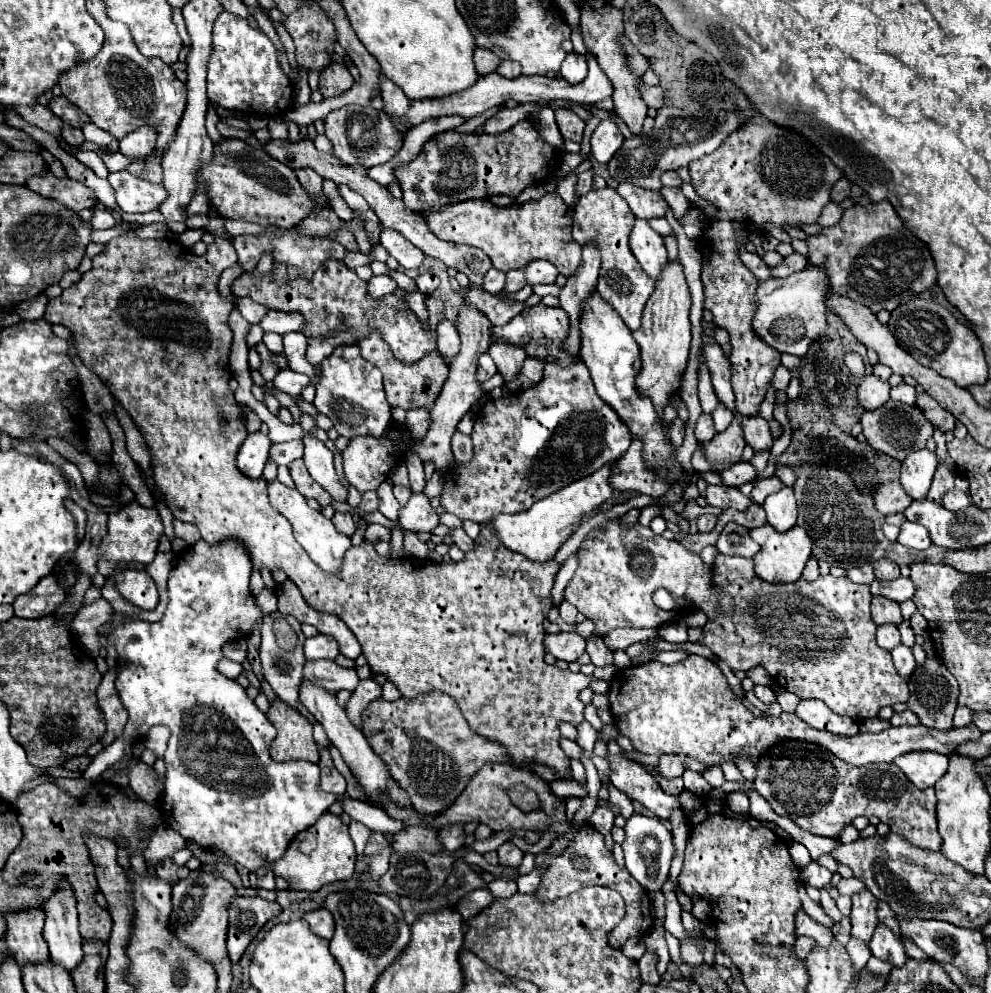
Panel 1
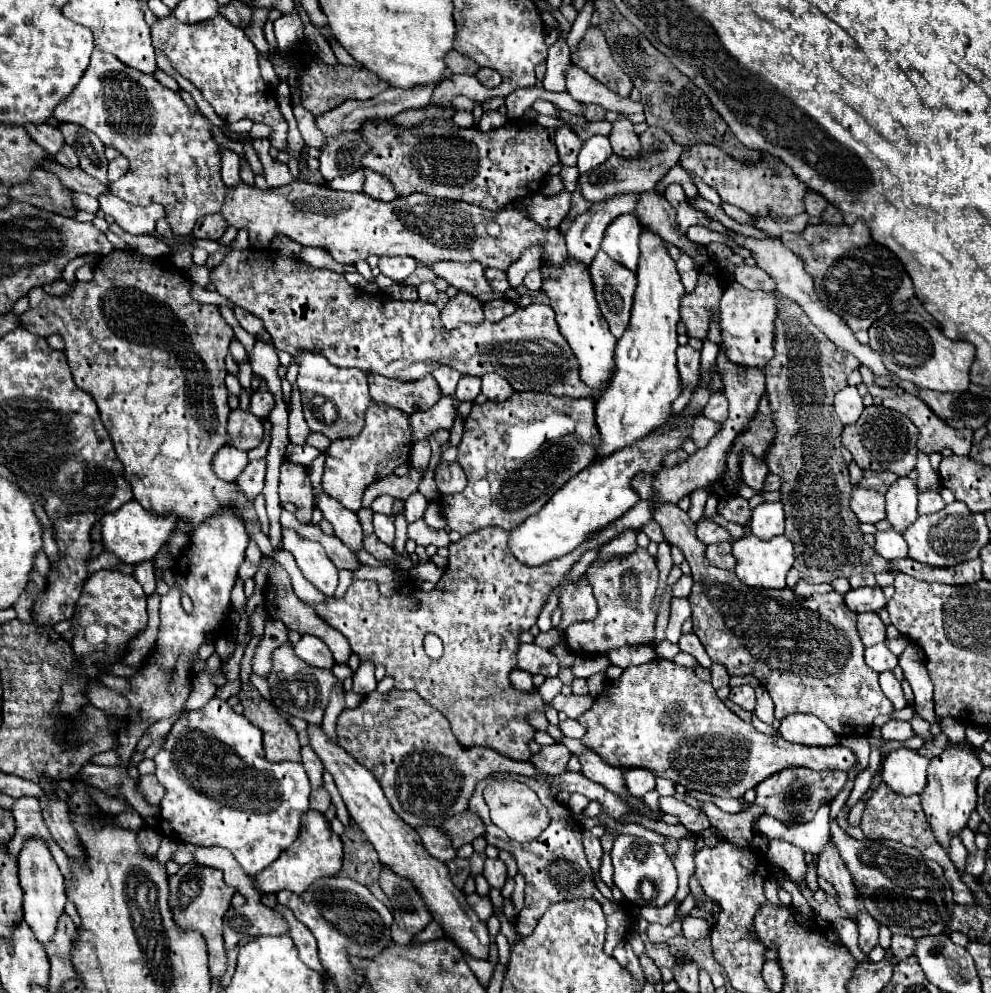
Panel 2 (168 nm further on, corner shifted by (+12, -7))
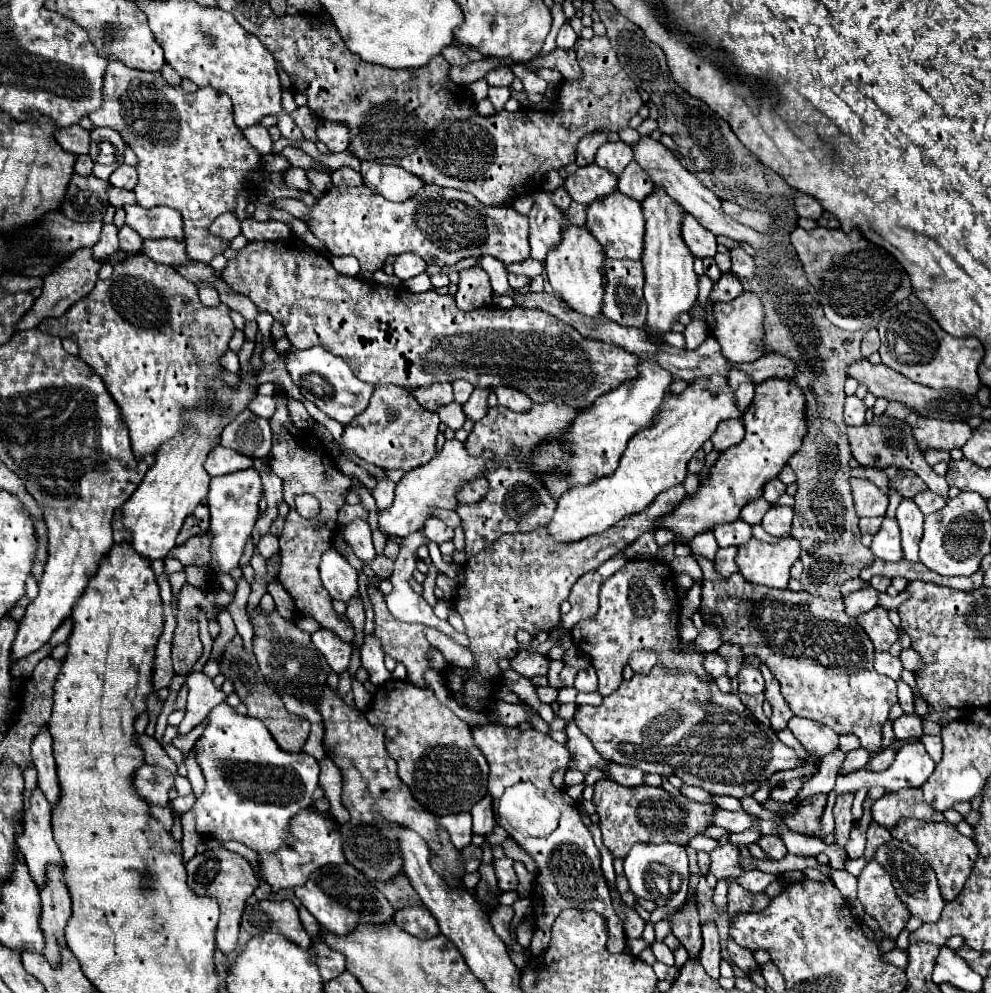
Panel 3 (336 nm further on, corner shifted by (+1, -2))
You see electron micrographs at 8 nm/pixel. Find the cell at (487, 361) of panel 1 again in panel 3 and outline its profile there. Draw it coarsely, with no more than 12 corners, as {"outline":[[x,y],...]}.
{"outline":[[475,388],[463,404],[473,422],[487,412],[489,388]]}

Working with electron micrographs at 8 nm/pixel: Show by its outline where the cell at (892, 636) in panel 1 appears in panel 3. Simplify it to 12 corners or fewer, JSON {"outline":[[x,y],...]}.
{"outline":[[875,652],[875,670],[893,680],[903,664],[891,652]]}

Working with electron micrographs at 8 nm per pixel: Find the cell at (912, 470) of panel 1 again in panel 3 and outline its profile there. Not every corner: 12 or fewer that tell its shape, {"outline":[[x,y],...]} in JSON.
{"outline":[[911,498],[897,508],[905,560],[917,562],[923,512]]}

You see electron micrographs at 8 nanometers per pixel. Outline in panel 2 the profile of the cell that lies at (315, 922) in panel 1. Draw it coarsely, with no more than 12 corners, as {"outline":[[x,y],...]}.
{"outline":[[276,905],[290,925],[290,937],[310,969],[324,975],[316,939],[290,909]]}

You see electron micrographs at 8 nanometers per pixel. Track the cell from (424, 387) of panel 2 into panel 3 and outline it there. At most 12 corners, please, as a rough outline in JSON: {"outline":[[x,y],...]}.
{"outline":[[449,382],[407,390],[423,408],[435,412],[453,402]]}

